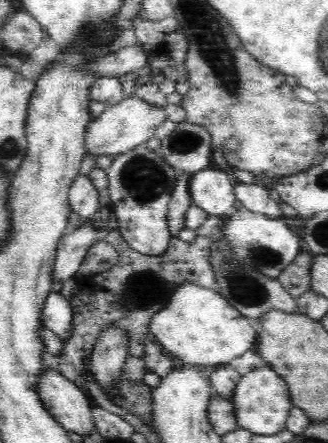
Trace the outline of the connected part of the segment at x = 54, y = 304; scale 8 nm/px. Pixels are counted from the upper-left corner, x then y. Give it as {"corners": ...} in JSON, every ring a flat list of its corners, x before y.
{"corners":[[54,289,47,296,41,312,42,324,53,331,62,341,71,336,71,324,73,321,73,311,69,300]]}

